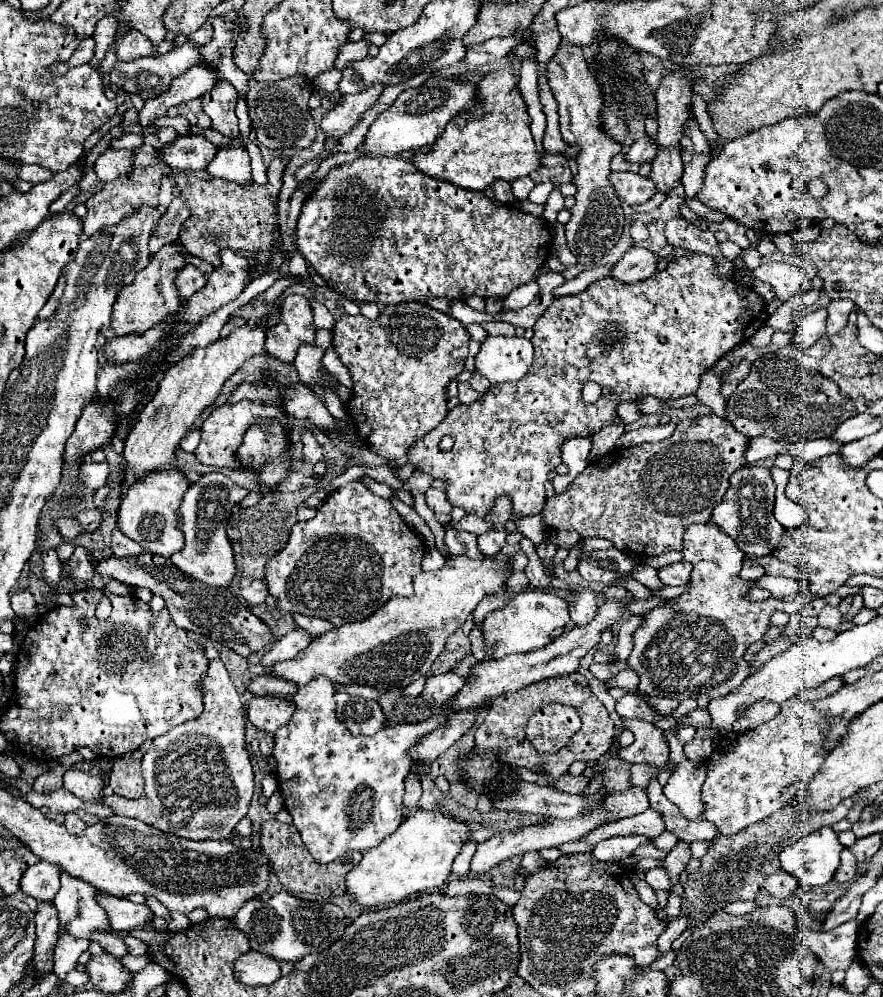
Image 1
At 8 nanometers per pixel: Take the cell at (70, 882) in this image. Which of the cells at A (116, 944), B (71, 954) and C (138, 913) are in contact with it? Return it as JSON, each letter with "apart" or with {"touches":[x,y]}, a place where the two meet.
{"A":{"touches":[98,931]},"B":{"touches":[74,935]},"C":{"touches":[103,910]}}

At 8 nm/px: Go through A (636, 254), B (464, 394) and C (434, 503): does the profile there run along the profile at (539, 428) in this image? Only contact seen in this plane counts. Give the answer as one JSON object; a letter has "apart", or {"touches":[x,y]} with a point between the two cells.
{"A":{"touches":[629,283]},"B":{"touches":[470,402]},"C":{"touches":[447,498]}}

